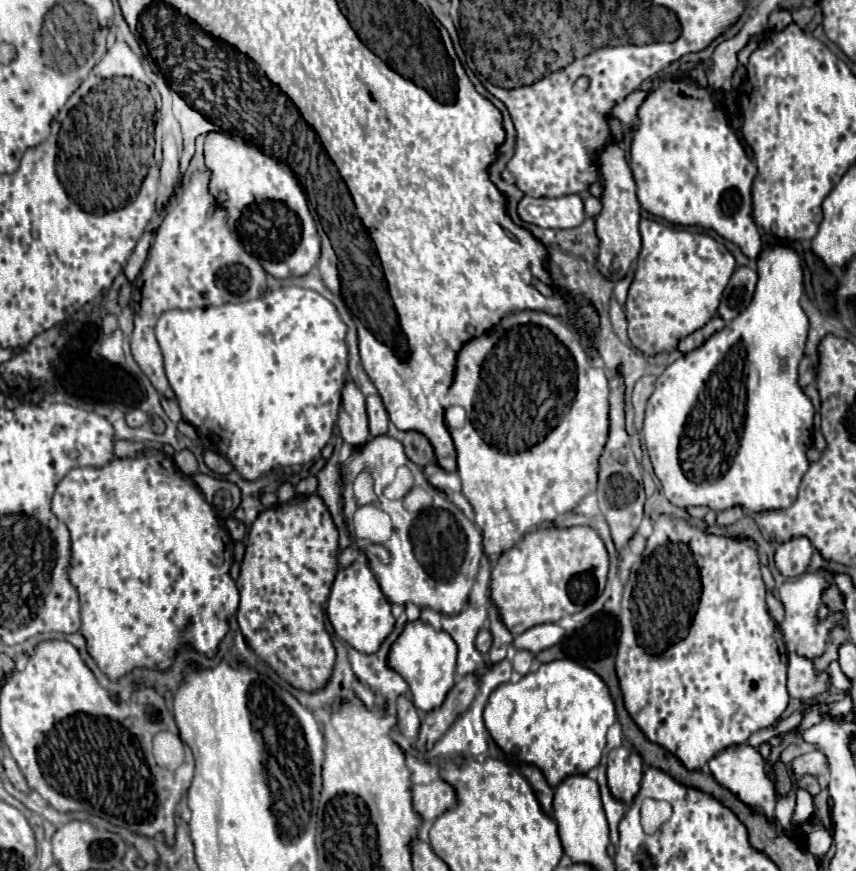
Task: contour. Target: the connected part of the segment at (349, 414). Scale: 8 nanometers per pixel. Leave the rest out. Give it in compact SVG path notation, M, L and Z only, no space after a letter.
M348 382L342 392L338 432L344 438L344 442L348 442L352 448L362 448L370 438L366 402L354 382Z

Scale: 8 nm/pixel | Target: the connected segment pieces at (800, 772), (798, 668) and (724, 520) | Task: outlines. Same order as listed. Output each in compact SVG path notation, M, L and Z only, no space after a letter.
M814 750L810 754L798 756L788 764L790 772L794 772L794 776L804 776L804 774L826 774L828 772L828 764L826 758L820 750Z
M802 656L788 658L788 692L790 698L808 700L814 694L826 696L828 690L828 676L816 674L814 664Z
M740 508L724 510L724 512L720 512L720 514L716 516L716 526L718 526L718 528L726 528L726 526L738 522L740 518L742 518L742 510L740 510Z

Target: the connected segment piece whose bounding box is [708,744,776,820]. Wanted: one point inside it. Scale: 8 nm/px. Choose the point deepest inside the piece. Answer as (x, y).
(741, 768)

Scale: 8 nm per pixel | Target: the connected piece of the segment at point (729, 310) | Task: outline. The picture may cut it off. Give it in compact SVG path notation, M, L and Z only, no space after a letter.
M748 266L736 268L718 306L718 314L722 316L724 322L730 322L748 306L752 300L752 294L756 290L756 272Z

